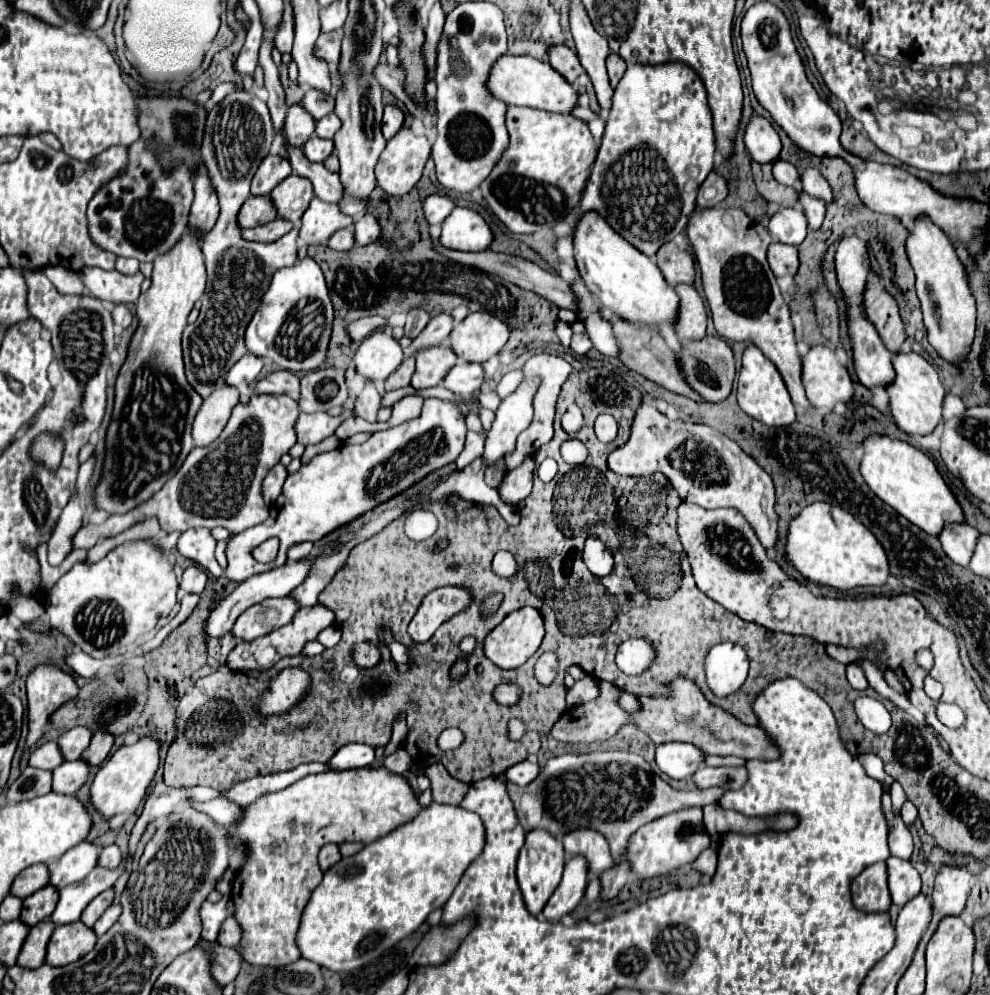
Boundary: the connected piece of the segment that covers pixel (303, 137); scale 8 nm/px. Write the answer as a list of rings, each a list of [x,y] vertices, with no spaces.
[[[295,103],[289,107],[287,111],[287,119],[285,119],[285,139],[289,145],[301,147],[315,131],[315,119],[311,119],[311,115],[307,115],[307,111],[303,111],[301,103]]]

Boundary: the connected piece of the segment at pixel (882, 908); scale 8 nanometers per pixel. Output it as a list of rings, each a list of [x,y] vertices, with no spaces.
[[[873,863],[853,879],[851,899],[863,913],[889,913],[891,895],[887,889],[885,863]]]

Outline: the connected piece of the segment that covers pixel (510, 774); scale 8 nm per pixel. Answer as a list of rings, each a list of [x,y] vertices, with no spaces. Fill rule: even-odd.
[[[523,761],[523,763],[515,763],[515,767],[509,767],[505,771],[505,779],[515,785],[527,785],[537,777],[537,773],[539,773],[539,765]]]

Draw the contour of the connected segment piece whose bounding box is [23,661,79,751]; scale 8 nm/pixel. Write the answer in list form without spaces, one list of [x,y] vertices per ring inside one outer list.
[[[43,661],[43,663],[37,663],[29,675],[27,675],[27,701],[29,701],[29,713],[27,713],[27,719],[29,719],[29,733],[27,733],[27,741],[25,741],[25,749],[27,751],[29,747],[33,747],[45,733],[45,729],[49,727],[49,721],[51,721],[51,715],[59,709],[59,705],[71,701],[77,697],[79,693],[79,687],[75,683],[75,679],[63,671],[61,667],[57,667],[55,663],[49,663],[49,661]]]

